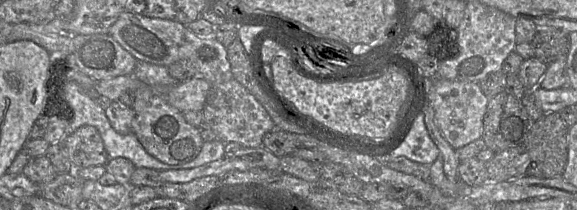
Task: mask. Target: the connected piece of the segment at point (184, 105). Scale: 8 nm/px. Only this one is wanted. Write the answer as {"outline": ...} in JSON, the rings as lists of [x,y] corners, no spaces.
{"outline":[[[193,77],[187,81],[180,81],[166,91],[157,91],[175,108],[182,112],[203,110],[211,83],[202,77]]]}

